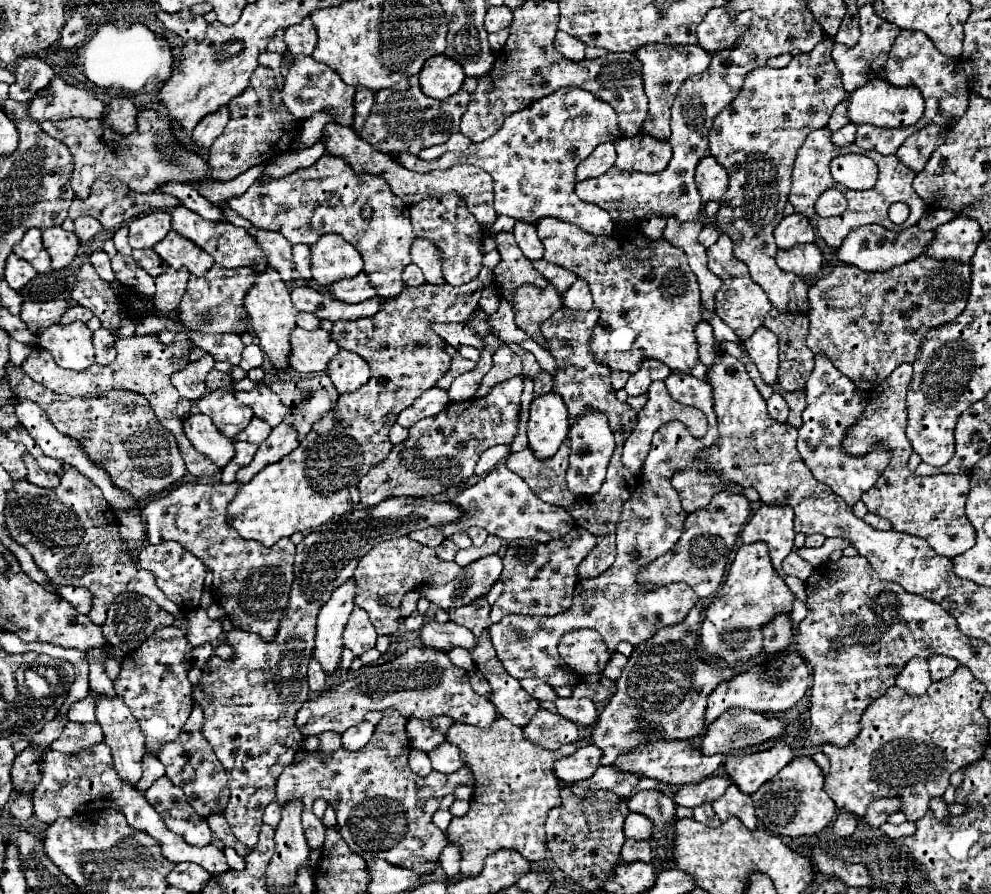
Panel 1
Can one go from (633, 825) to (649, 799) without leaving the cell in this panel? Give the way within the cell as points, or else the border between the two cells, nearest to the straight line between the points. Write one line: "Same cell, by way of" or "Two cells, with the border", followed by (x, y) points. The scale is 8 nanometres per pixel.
Two cells, with the border (631, 811), (641, 814), (642, 816), (646, 816), (648, 820), (652, 821), (653, 830), (650, 839)

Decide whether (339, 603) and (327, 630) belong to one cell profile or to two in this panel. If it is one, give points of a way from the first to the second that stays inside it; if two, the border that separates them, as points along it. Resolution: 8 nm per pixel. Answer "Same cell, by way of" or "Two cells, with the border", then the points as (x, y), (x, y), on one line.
Same cell, by way of (332, 615)

